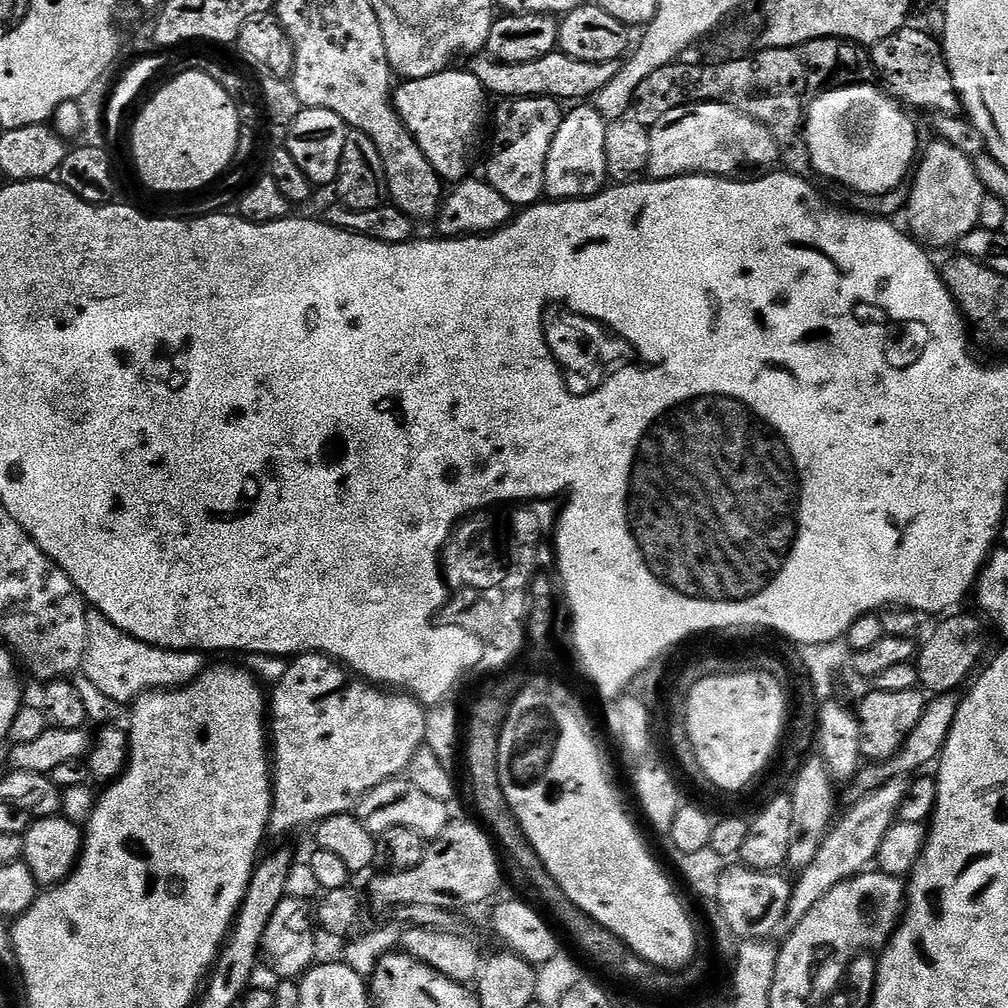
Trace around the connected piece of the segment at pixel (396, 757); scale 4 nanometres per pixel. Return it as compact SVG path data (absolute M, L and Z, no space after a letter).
M305 652L303 656L295 657L292 664L280 676L276 689L270 692L270 759L272 761L272 813L268 823L269 833L274 837L284 836L287 832L296 832L299 828L315 826L321 820L330 818L334 814L352 812L365 794L374 790L387 780L403 777L410 766L410 758L419 748L425 747L426 738L426 708L415 696L405 695L404 700L348 700L355 692L364 692L370 688L369 681L363 678L351 678L343 664L335 661L330 656L322 656L318 652Z

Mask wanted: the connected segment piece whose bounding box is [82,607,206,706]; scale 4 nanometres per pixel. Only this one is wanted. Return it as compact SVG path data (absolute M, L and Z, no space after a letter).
M94 607L86 614L86 634L88 645L84 655L82 674L103 694L123 706L131 705L145 692L157 690L175 690L192 683L200 677L206 667L203 652L179 652L173 648L159 648L142 642L114 626L106 614Z

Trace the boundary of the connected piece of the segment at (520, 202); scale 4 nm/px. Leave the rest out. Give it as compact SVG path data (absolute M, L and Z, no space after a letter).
M550 96L501 99L496 108L496 129L492 132L492 149L484 164L488 184L517 209L541 203L546 182L546 154L550 142L564 121L561 101Z

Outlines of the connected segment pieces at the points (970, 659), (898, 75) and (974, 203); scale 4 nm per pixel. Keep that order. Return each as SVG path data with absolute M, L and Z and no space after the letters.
M956 614L945 615L941 619L945 620L937 628L935 625L927 633L926 639L928 641L924 645L922 643L919 645L914 657L916 673L920 679L919 687L928 694L955 693L957 691L956 687L968 675L971 677L977 671L976 663L984 656L985 621L979 615L976 615L977 617L952 615Z
M905 26L871 45L870 52L877 74L884 79L883 87L895 99L905 105L925 108L931 114L956 114L961 111L960 95L954 86L939 39L922 33L917 26Z
M933 141L921 153L904 210L909 233L917 243L929 249L953 247L962 237L972 232L978 226L979 207L986 195L986 188L972 164L973 159L948 142Z

